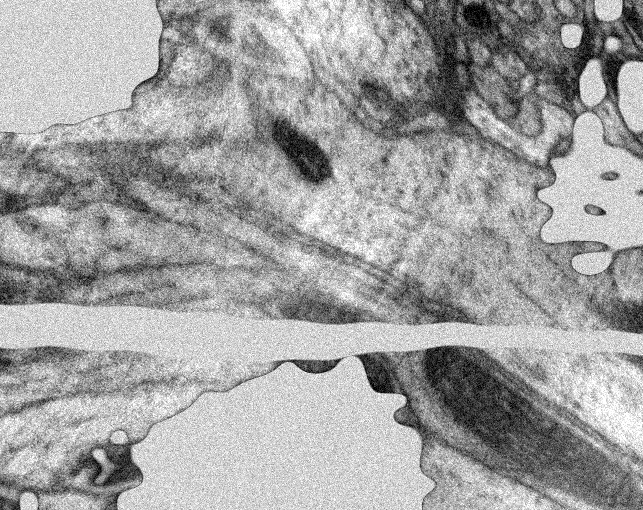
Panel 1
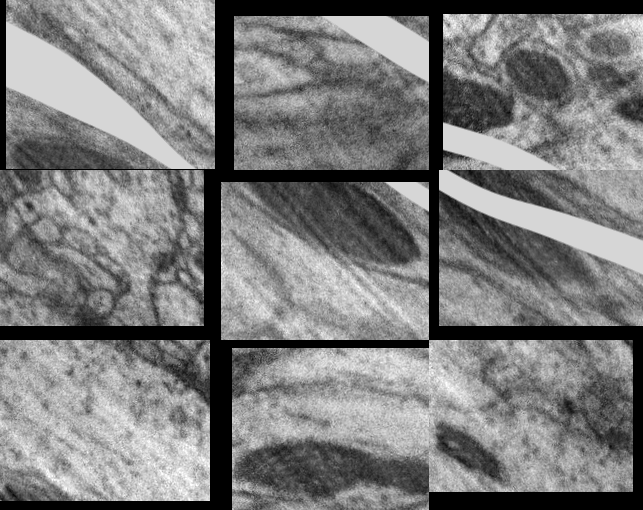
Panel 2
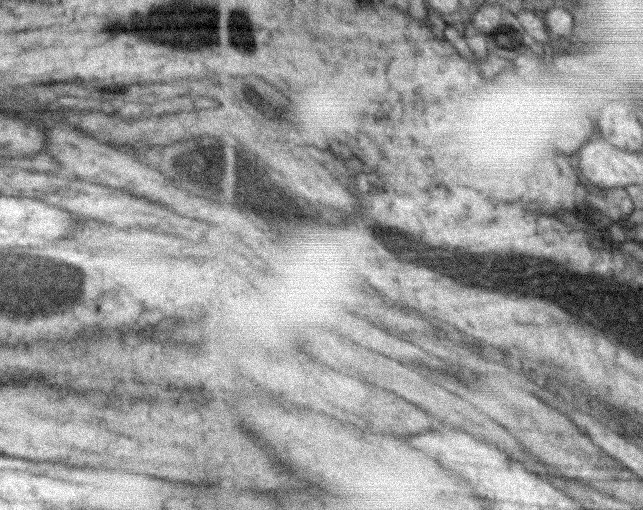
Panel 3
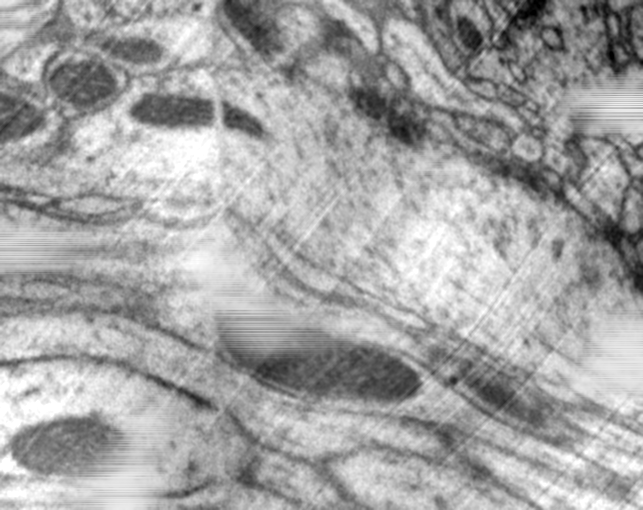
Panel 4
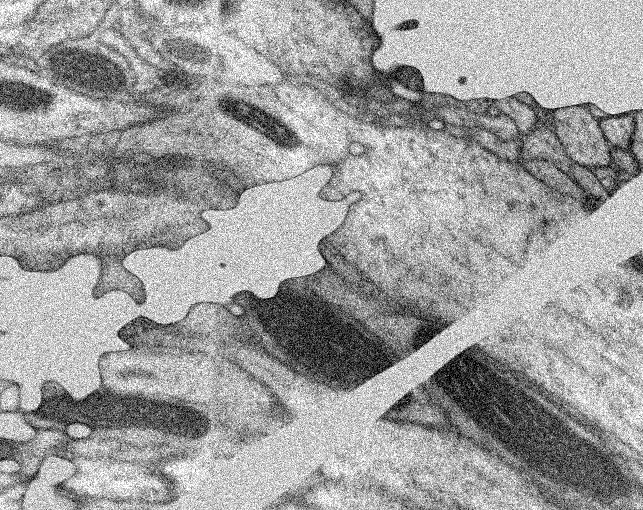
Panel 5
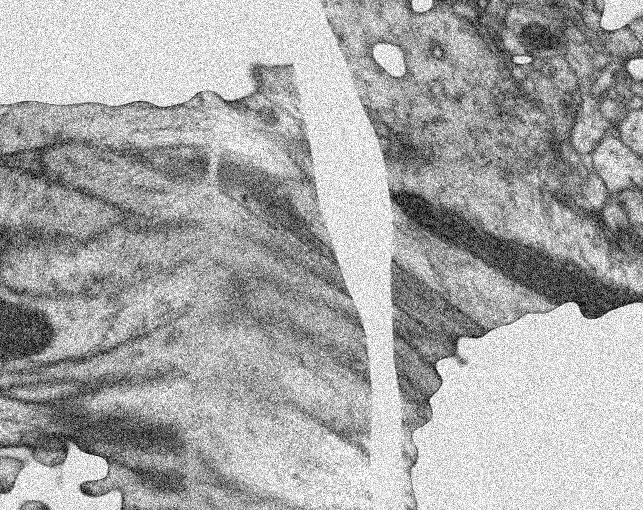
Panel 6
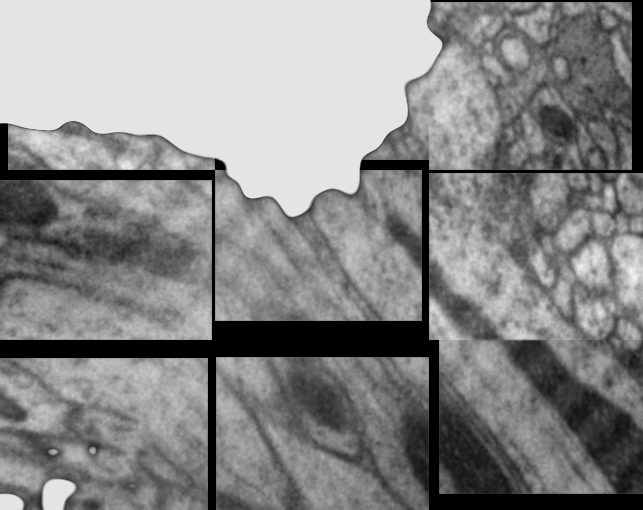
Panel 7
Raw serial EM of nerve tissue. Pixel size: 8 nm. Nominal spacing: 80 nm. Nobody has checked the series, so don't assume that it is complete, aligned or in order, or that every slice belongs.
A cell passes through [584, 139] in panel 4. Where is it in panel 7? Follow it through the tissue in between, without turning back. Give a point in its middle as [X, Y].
[635, 264]

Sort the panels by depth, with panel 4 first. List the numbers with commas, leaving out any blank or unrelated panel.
4, 2, 5, 1, 7, 6, 3

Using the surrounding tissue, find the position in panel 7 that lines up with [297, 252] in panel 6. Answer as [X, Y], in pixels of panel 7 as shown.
[304, 249]

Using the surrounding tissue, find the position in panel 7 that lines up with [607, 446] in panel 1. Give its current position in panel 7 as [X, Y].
[520, 485]

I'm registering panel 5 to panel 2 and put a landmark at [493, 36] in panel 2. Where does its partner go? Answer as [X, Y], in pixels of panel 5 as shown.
[24, 37]

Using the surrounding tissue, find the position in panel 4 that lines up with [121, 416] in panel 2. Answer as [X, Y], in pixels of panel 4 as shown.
[545, 281]

